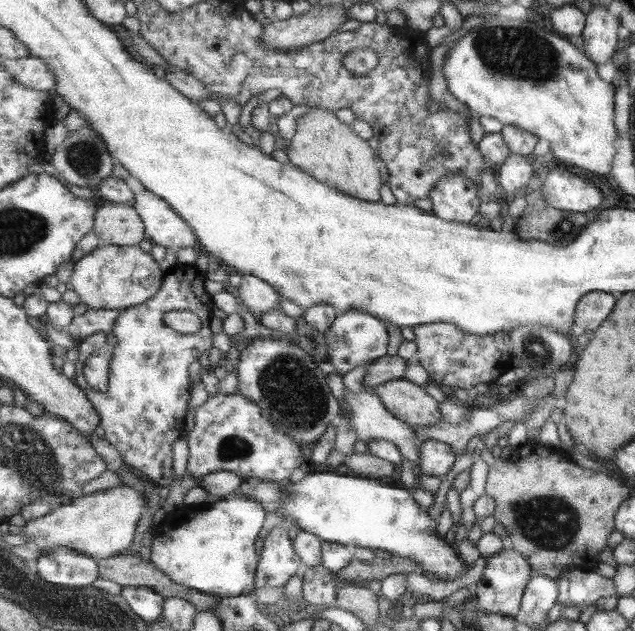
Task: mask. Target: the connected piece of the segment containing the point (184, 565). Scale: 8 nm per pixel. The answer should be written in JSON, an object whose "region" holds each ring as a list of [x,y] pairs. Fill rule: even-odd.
{"region":[[[234,493],[226,499],[204,509],[179,507],[155,529],[151,561],[172,581],[187,585],[200,593],[217,595],[218,597],[238,597],[255,591],[257,567],[261,554],[256,549],[256,541],[266,521],[266,508],[260,502],[242,494]]]}

